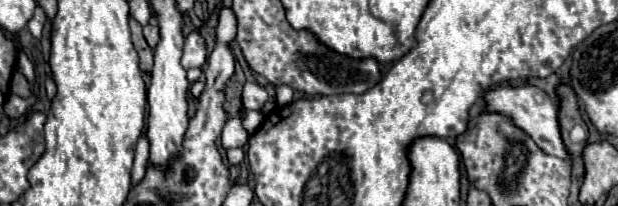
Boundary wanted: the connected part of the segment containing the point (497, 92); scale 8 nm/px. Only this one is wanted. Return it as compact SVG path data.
M501 84L501 86L491 88L485 94L485 106L491 112L501 112L501 114L511 116L521 130L529 132L529 136L535 140L535 144L545 154L551 154L551 156L557 156L557 158L563 158L563 160L571 160L571 154L569 154L569 150L567 150L567 146L563 144L563 138L561 138L559 112L543 90L539 90L535 86L503 86Z

